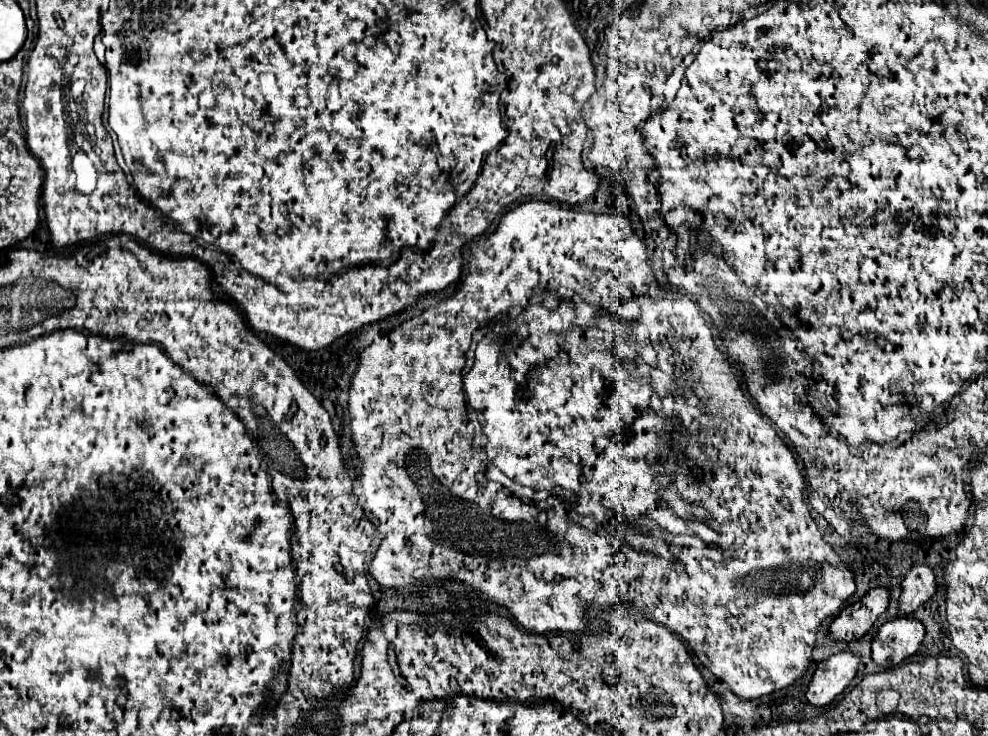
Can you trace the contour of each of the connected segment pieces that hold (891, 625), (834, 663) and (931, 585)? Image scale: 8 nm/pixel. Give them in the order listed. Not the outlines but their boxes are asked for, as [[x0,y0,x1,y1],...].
[[871,618,925,668],[805,652,859,708],[899,564,935,616]]

